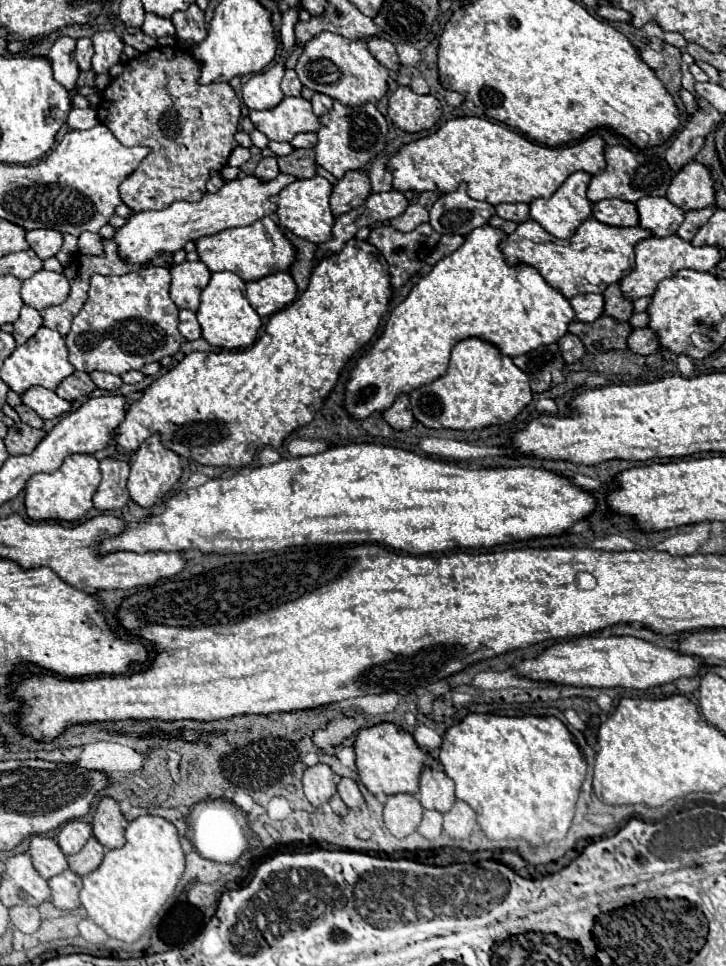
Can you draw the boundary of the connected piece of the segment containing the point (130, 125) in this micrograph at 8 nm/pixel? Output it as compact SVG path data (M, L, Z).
M156 47L140 53L126 63L122 75L112 79L102 91L98 103L98 121L104 123L114 137L124 145L144 145L150 147L150 155L140 163L140 167L120 183L120 197L132 211L164 209L174 201L200 201L206 193L206 181L214 169L222 169L228 163L230 153L238 147L234 133L240 121L240 99L228 83L200 85L200 67L186 49L176 47Z

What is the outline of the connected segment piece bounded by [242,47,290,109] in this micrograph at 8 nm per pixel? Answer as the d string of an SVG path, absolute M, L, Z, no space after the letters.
M288 47L282 49L282 55L274 67L256 73L246 81L242 87L242 99L250 109L272 109L284 99L280 93L280 81L284 77L284 61L288 55Z

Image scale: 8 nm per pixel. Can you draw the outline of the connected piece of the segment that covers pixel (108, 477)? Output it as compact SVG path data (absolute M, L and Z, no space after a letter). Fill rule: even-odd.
M118 459L100 461L102 481L92 497L94 507L100 511L114 511L128 503L130 495L126 489L126 479L130 473L130 465Z

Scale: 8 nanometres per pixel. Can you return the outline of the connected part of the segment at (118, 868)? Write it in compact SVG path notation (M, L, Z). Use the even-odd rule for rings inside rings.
M150 815L138 817L130 821L126 827L126 845L114 851L106 851L102 865L84 877L80 903L86 909L86 915L96 925L100 925L110 937L134 943L144 935L144 931L148 929L160 907L174 893L178 881L182 879L182 873L184 873L184 851L178 841L176 827L162 817L150 817Z

